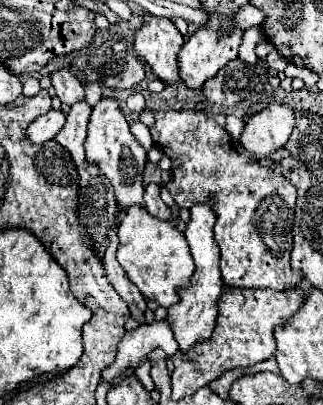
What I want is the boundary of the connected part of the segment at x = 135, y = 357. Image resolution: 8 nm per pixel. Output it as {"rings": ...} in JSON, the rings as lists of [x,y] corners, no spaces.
{"rings":[[[167,318],[141,324],[127,332],[119,344],[115,362],[103,370],[103,380],[111,380],[125,374],[129,368],[137,368],[137,364],[155,348],[161,348],[167,356],[173,356],[179,350]]]}

